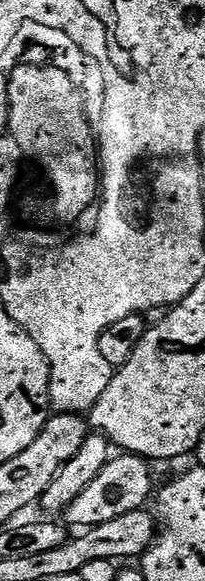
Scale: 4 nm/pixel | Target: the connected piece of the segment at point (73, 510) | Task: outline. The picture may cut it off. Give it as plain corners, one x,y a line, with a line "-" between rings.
127,452
111,456
104,471
100,471
100,475
96,475
96,479
92,479
92,483
88,483
88,487
84,487
84,491
80,491
80,495
76,495
72,503
68,503
64,514
65,524
70,527
79,525
77,528
85,531
94,525
108,523
108,519
116,519
128,511
143,508
149,497
151,500
156,489
150,469
152,469
151,462
144,457
136,457

